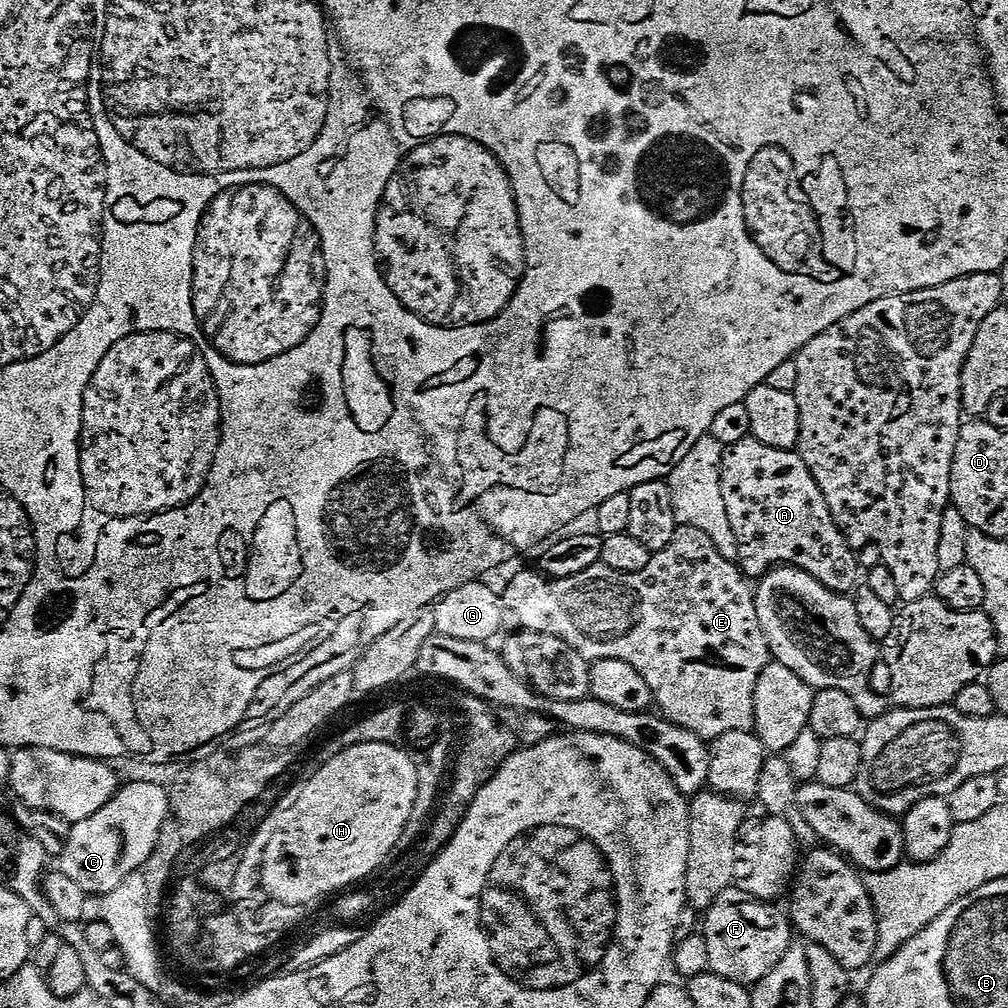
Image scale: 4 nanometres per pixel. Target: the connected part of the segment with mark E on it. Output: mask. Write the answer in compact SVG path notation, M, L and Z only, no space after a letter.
M680 526L677 527L674 538L670 538L670 546L666 546L660 552L653 552L646 570L638 570L638 574L618 574L618 570L610 570L610 566L601 563L590 566L590 570L582 570L582 574L574 574L570 578L558 578L557 580L536 570L520 572L505 586L504 592L502 588L502 607L504 619L509 625L513 624L511 626L513 629L556 636L574 650L578 650L578 654L582 654L584 659L589 662L621 660L634 666L634 670L638 670L638 674L642 674L642 678L646 678L646 686L650 686L653 701L658 708L660 704L659 711L667 719L671 720L673 724L690 730L701 740L711 742L727 732L741 731L749 723L756 680L770 662L766 636L762 632L762 626L759 625L758 610L755 609L754 592L750 586L748 589L747 583L749 584L749 581L739 567L733 561L722 558L718 546L714 546L714 542L710 542L710 534L702 534L702 530L697 528Z

